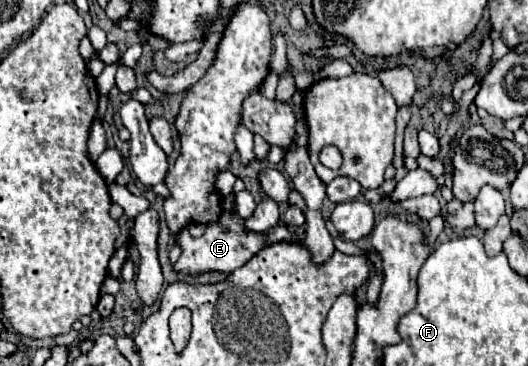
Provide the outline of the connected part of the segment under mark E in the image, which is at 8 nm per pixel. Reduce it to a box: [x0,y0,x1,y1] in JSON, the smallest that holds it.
[174,198,270,276]

